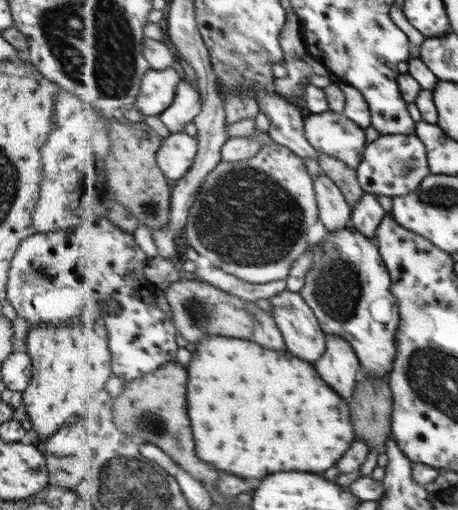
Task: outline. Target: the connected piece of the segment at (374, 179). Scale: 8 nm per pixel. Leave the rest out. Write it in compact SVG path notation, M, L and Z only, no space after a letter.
M380 134L375 141L367 144L357 173L359 183L366 193L390 197L410 194L432 173L427 146L416 134Z

